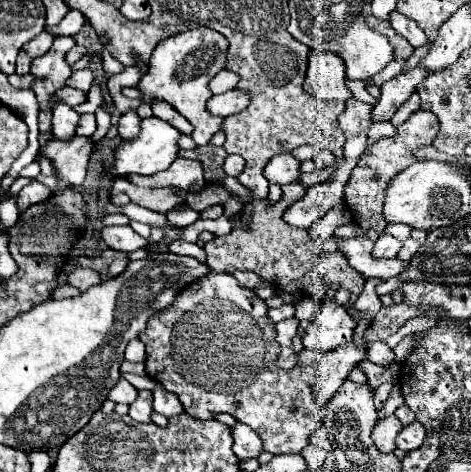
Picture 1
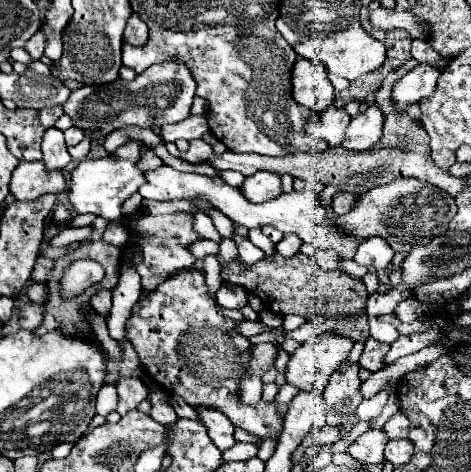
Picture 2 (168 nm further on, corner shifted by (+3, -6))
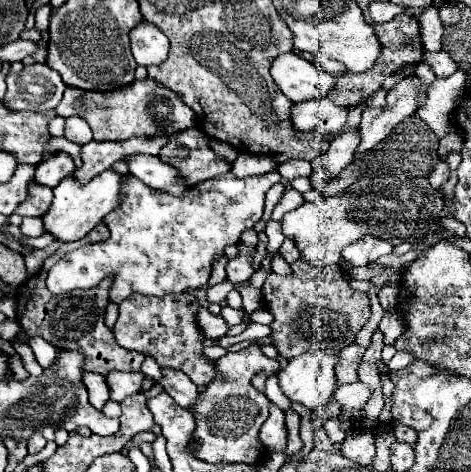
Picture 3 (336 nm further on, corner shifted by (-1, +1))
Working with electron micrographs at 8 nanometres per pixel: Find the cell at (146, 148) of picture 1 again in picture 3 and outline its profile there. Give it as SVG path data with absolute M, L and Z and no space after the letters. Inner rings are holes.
M106 170L100 176L96 176L88 184L78 184L76 178L66 178L62 180L52 192L54 200L48 208L48 212L42 216L44 222L44 232L50 234L56 242L74 242L82 240L96 224L104 220L108 212L112 212L120 204L120 174Z

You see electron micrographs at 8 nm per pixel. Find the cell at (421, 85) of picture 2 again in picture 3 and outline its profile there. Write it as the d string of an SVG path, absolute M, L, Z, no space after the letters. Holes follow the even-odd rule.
M418 78L402 80L394 90L388 92L384 108L378 110L372 110L370 106L364 108L360 122L360 148L356 150L354 160L360 160L368 152L372 152L376 144L380 144L398 122L416 112L418 84L420 84Z

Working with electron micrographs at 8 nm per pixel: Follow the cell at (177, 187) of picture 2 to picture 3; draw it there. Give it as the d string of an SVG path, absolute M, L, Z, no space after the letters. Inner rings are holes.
M136 154L124 158L128 164L128 170L132 176L142 180L146 186L154 190L166 190L174 196L180 196L182 192L188 192L190 188L182 184L176 168L160 162L158 156L148 156L148 154Z

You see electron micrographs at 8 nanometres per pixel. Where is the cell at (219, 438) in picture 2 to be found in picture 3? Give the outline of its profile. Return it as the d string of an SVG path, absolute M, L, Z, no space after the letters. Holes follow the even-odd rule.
M160 368L160 372L162 378L158 380L158 384L164 388L164 392L170 394L178 406L190 410L192 404L198 400L198 386L192 380L188 380L184 372L172 372L172 368Z

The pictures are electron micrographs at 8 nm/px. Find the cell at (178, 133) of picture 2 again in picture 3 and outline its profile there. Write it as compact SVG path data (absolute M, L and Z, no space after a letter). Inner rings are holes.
M156 136L152 140L142 140L142 138L132 138L124 142L88 142L80 150L82 166L76 170L76 180L88 182L100 172L108 170L114 162L136 154L136 152L146 152L146 154L158 154L160 148L168 142L166 136Z

